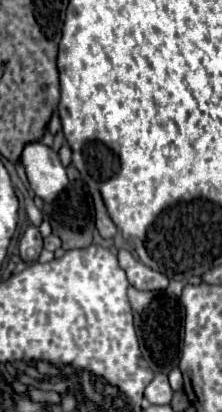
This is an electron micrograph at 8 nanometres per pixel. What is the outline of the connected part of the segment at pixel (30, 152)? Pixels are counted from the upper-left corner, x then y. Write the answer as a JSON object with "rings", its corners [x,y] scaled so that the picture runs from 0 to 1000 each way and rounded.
{"rings":[[[126,345],[90,379],[126,442],[162,476],[198,490],[234,490],[306,447],[297,408],[279,403],[261,374],[189,345]]]}

